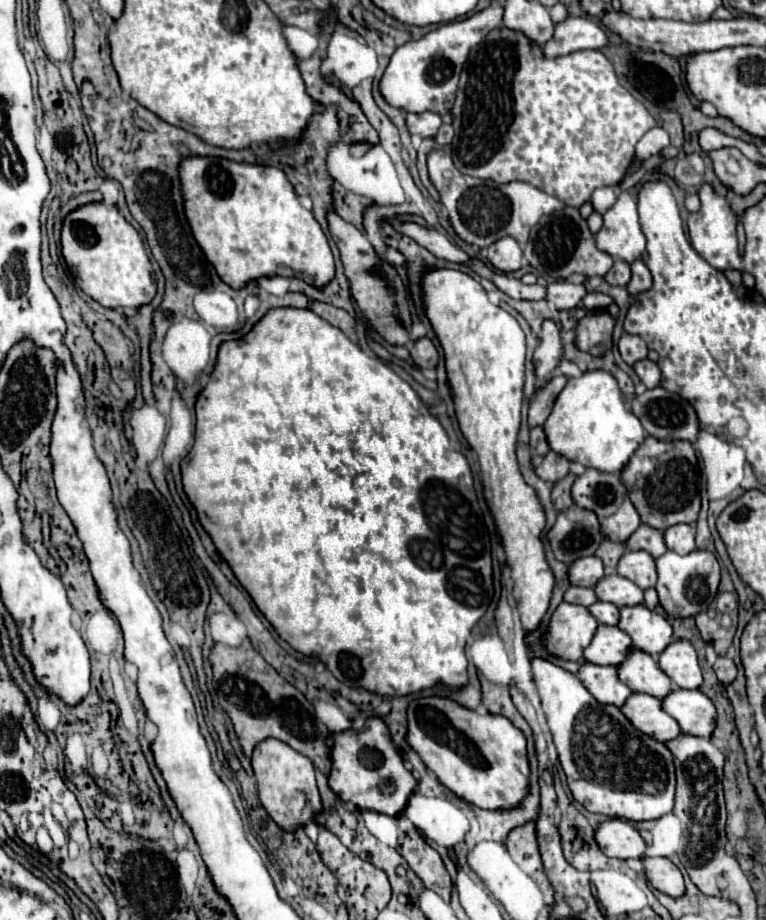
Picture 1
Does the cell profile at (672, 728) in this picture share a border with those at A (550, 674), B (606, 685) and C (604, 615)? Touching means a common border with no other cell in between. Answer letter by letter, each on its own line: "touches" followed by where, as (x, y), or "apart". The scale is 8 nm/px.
A: touches (639, 729)
B: touches (626, 700)
C: apart

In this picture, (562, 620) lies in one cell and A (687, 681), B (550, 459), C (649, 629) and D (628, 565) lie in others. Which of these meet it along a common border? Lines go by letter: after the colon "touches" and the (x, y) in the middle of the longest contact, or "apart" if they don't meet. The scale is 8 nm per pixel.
A: apart
B: apart
C: apart
D: apart

